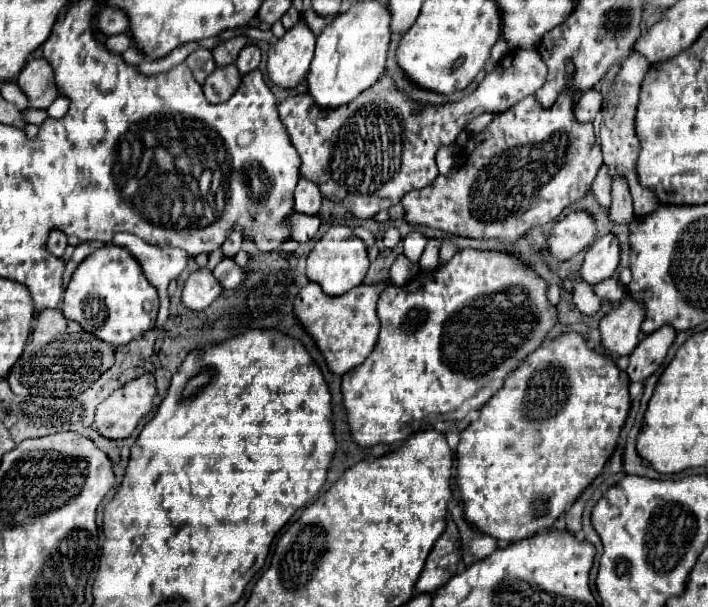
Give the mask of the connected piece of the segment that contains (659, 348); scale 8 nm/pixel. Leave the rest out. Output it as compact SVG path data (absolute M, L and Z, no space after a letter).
M660 327L658 331L654 331L654 335L646 335L632 351L632 359L626 369L628 379L644 381L646 377L650 377L662 365L668 349L676 339L676 333L678 331L674 331L674 327Z

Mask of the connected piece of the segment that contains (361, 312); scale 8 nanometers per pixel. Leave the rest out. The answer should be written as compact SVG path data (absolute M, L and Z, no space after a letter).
M384 279L374 285L358 285L350 293L330 297L322 291L318 283L308 283L294 301L294 313L298 315L300 323L308 329L308 333L316 339L320 353L324 355L328 367L336 375L344 375L346 371L364 363L364 359L374 351L378 343L378 295L390 287L392 281Z

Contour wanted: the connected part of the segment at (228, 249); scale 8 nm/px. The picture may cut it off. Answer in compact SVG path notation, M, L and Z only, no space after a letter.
M232 231L222 245L222 251L226 257L234 257L240 251L240 247L242 247L242 235L238 235L238 231Z

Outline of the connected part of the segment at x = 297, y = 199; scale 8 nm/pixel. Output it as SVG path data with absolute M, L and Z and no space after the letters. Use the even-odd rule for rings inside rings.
M300 179L294 189L294 209L306 215L316 215L320 211L322 195L314 183L308 179Z

